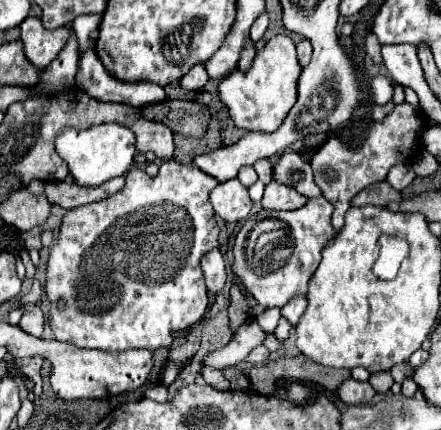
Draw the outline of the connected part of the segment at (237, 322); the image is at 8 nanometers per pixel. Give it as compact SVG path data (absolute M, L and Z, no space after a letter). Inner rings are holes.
M234 284L230 288L230 306L228 306L228 318L230 318L230 330L234 332L248 320L248 302L240 288Z

